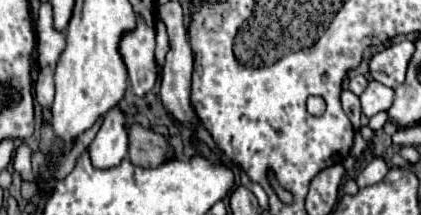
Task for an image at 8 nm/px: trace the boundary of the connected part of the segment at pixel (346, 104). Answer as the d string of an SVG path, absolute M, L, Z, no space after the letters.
M342 90L340 102L342 102L342 110L344 110L346 116L350 118L352 126L354 126L356 130L360 130L360 98L358 98L356 94L352 94L350 90Z

